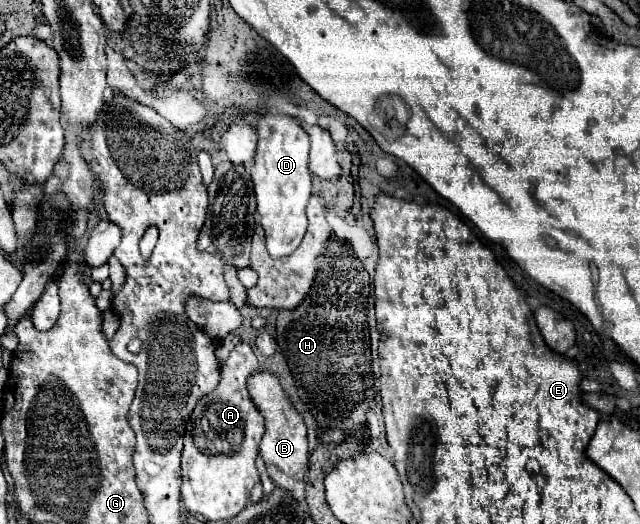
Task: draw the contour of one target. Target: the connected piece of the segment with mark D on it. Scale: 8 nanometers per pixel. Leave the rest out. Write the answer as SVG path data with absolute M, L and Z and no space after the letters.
M265 114L259 122L257 122L257 136L259 136L259 144L257 144L257 154L255 154L255 164L251 168L251 180L255 186L255 196L257 196L257 210L261 216L261 226L265 230L265 238L267 238L267 252L269 256L283 258L289 256L303 240L305 230L307 230L307 216L305 216L305 208L311 196L311 174L307 168L309 162L309 136L307 132L297 124L295 118L285 116L285 114Z

